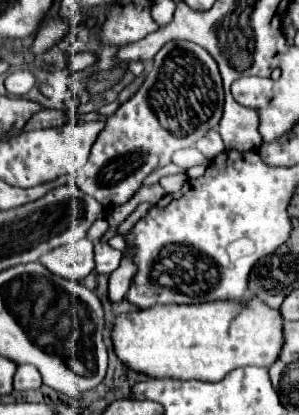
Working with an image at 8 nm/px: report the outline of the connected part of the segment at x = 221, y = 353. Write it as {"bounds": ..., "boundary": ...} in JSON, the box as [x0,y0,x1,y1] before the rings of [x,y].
{"bounds":[112,298,282,382],"boundary":[[[254,298],[250,304],[240,302],[206,302],[190,306],[152,306],[146,310],[134,310],[114,318],[112,346],[118,360],[138,372],[152,378],[176,378],[176,380],[204,380],[220,382],[228,372],[242,366],[270,368],[282,350],[282,316],[278,310],[266,306]]]}

